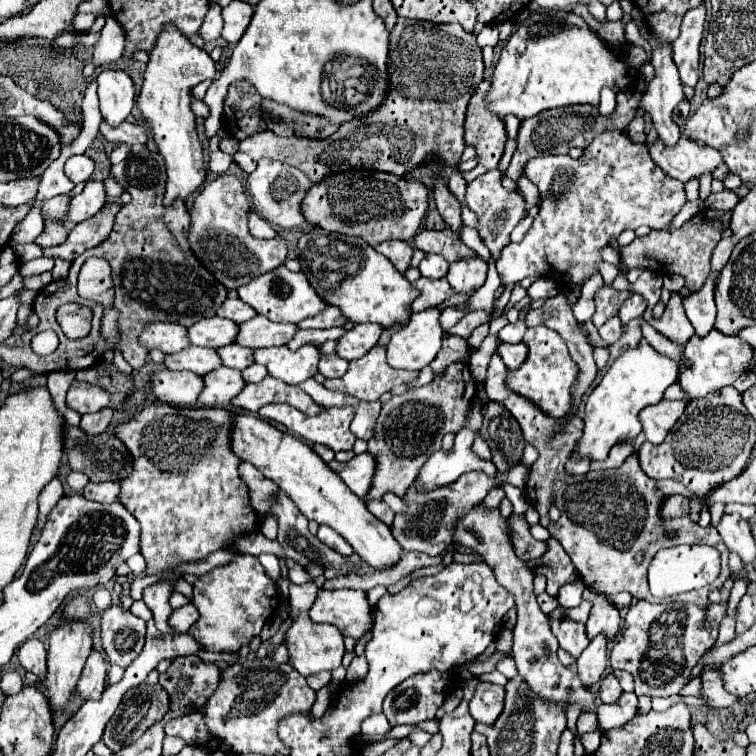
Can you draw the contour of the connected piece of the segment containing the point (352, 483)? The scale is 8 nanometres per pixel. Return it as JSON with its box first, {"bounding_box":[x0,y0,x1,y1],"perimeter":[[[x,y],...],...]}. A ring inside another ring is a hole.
{"bounding_box":[328,454,374,496],"perimeter":[[[370,454],[354,456],[350,462],[328,462],[328,468],[336,472],[342,482],[358,496],[366,496],[366,488],[370,488],[370,476],[374,476],[374,458]]]}

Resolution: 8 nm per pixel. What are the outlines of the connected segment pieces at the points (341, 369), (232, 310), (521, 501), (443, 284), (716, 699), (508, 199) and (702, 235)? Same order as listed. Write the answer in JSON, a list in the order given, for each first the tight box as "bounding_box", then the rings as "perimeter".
[{"bounding_box":[318,354,348,378],"perimeter":[[[332,354],[332,356],[320,356],[320,362],[318,362],[318,372],[324,376],[324,378],[340,378],[346,374],[346,368],[348,368],[348,362],[342,360],[340,356]]]},{"bounding_box":[216,298,256,322],"perimeter":[[[230,298],[224,300],[224,304],[218,308],[216,314],[220,318],[224,318],[224,316],[240,316],[240,318],[228,318],[228,320],[234,320],[234,322],[238,322],[238,320],[244,322],[244,320],[250,320],[250,318],[256,316],[254,308],[250,308],[246,302],[242,302],[242,300],[230,300]]]},{"bounding_box":[502,484,530,514],"perimeter":[[[502,484],[502,488],[506,490],[506,496],[508,496],[508,500],[512,502],[512,506],[514,506],[514,512],[518,514],[518,512],[526,512],[528,508],[530,508],[530,504],[526,502],[526,496],[524,496],[524,492],[522,490],[518,490],[516,486],[510,486],[510,484]]]},{"bounding_box":[412,278,452,312],"perimeter":[[[418,278],[414,284],[414,288],[418,288],[422,294],[414,300],[412,304],[412,312],[422,312],[428,308],[438,306],[440,302],[444,302],[446,298],[452,296],[450,292],[450,284],[446,282],[446,278],[438,278],[438,280],[430,280],[430,278]]]},{"bounding_box":[700,670,738,708],"perimeter":[[[704,670],[700,680],[702,680],[700,696],[708,706],[712,706],[712,708],[728,708],[734,702],[738,702],[736,696],[730,696],[730,692],[726,692],[722,688],[722,680],[718,680],[718,670]]]},{"bounding_box":[466,170,526,260],"perimeter":[[[488,170],[484,176],[468,182],[466,188],[466,206],[478,216],[478,236],[488,246],[494,260],[500,258],[500,252],[506,244],[510,244],[510,232],[514,226],[526,218],[526,200],[520,192],[506,192],[502,186],[502,174],[498,170]]]},{"bounding_box":[618,208,732,292],"perimeter":[[[702,208],[698,214],[694,214],[682,228],[676,230],[654,230],[644,238],[634,238],[628,246],[618,248],[620,252],[620,272],[630,272],[634,268],[642,268],[642,270],[654,270],[656,266],[660,268],[660,272],[664,274],[678,274],[684,278],[684,286],[690,292],[698,292],[706,280],[706,276],[710,274],[710,256],[714,246],[720,242],[722,232],[728,228],[730,224],[730,216],[732,212],[722,212],[722,210],[710,210],[710,208]]]}]

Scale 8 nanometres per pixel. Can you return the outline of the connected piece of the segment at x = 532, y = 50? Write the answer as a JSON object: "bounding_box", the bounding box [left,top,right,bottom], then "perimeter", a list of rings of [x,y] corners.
{"bounding_box":[486,12,636,120],"perimeter":[[[534,12],[528,20],[520,24],[520,28],[510,36],[510,40],[504,44],[498,64],[492,74],[492,86],[486,94],[486,110],[496,116],[514,114],[516,118],[524,120],[530,116],[536,116],[542,110],[568,106],[568,104],[598,104],[600,90],[604,86],[614,88],[616,92],[628,90],[636,80],[636,70],[630,68],[622,56],[614,54],[604,40],[598,38],[596,32],[592,32],[586,22],[572,14],[572,12]]]}

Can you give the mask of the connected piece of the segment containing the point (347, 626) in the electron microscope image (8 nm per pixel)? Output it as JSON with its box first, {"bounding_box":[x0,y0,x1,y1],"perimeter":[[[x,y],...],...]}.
{"bounding_box":[308,588,374,640],"perimeter":[[[320,588],[308,616],[310,616],[312,622],[334,624],[342,634],[354,636],[356,640],[364,632],[368,632],[374,624],[374,610],[370,608],[368,600],[366,600],[366,592],[362,592],[362,590],[334,590],[334,592],[330,592],[330,590]]]}

